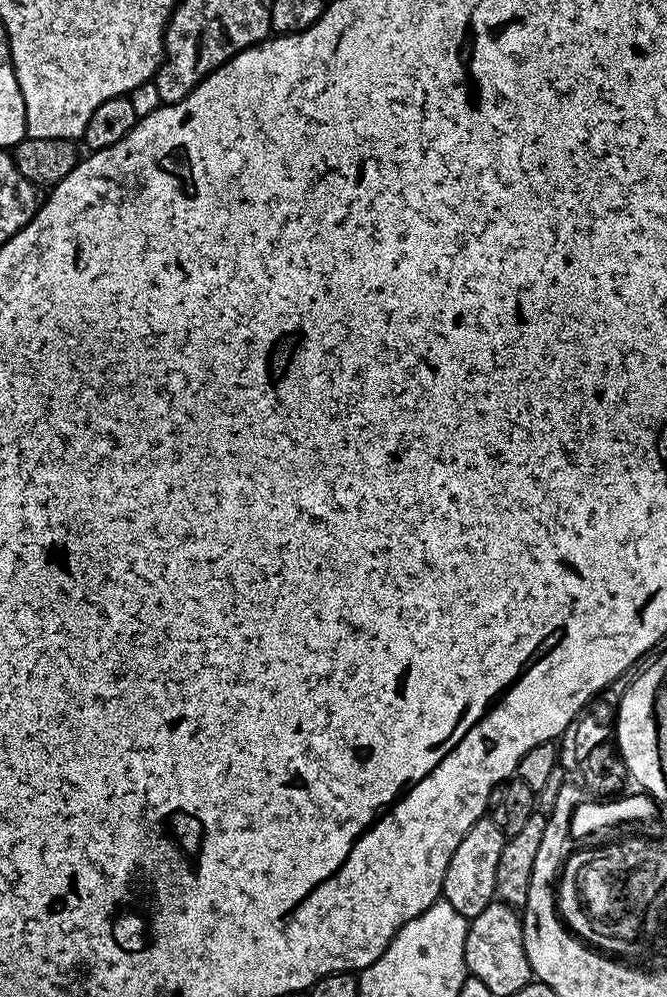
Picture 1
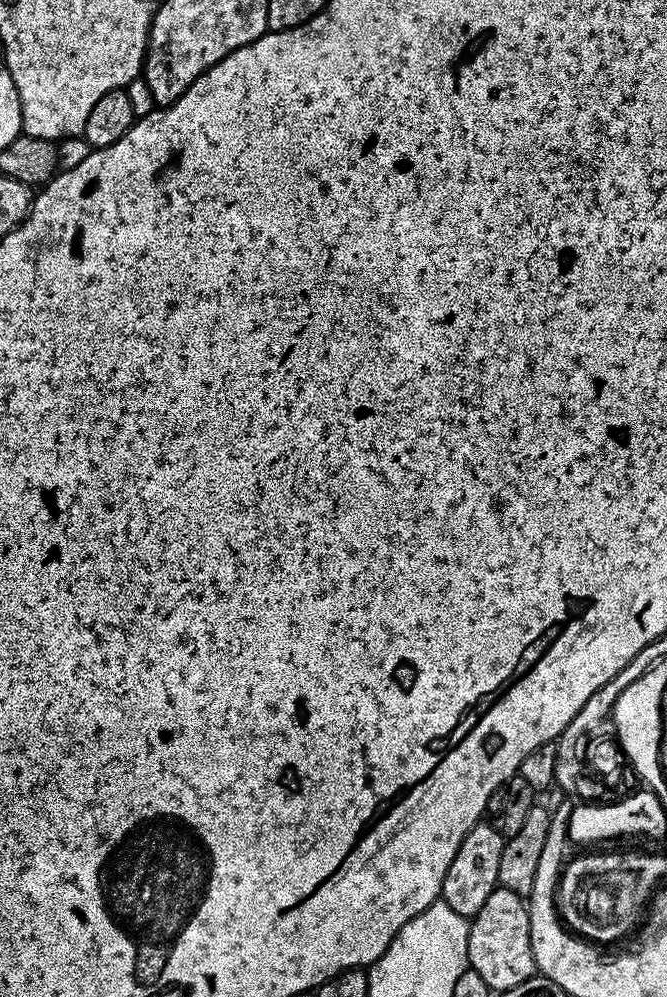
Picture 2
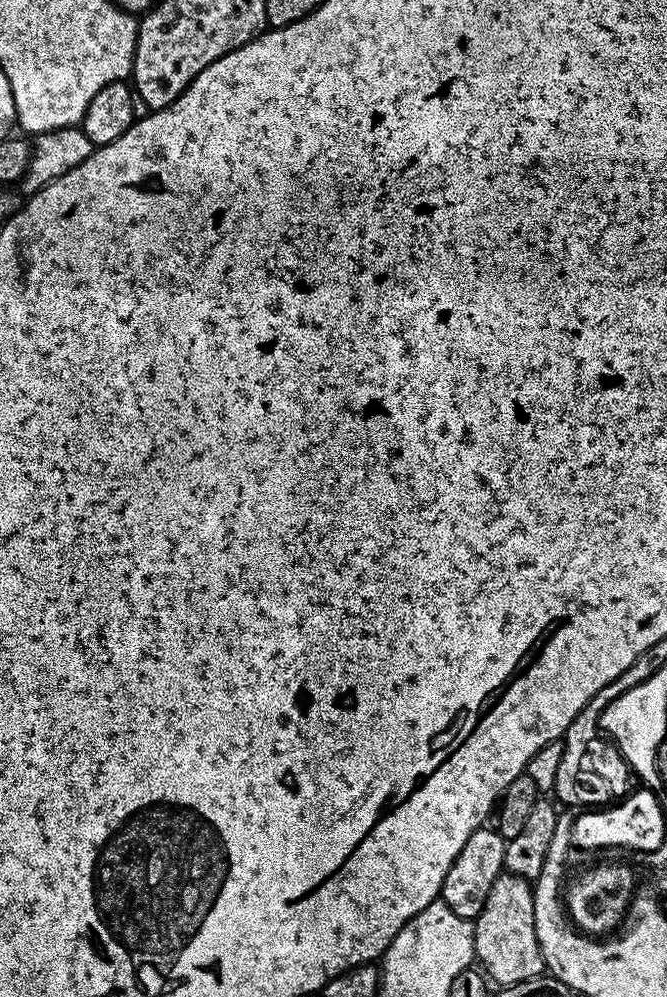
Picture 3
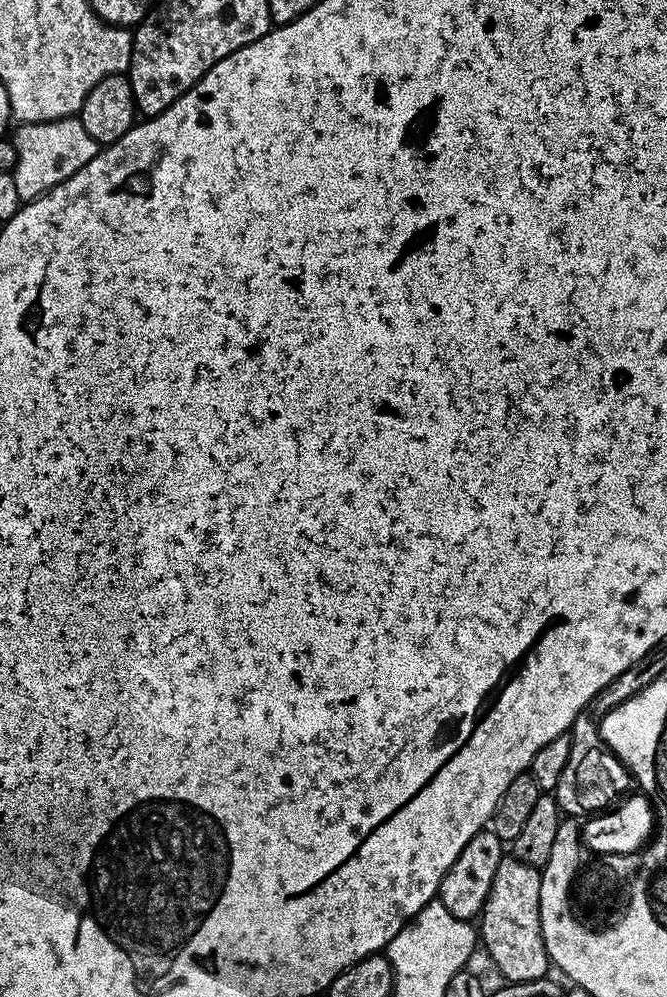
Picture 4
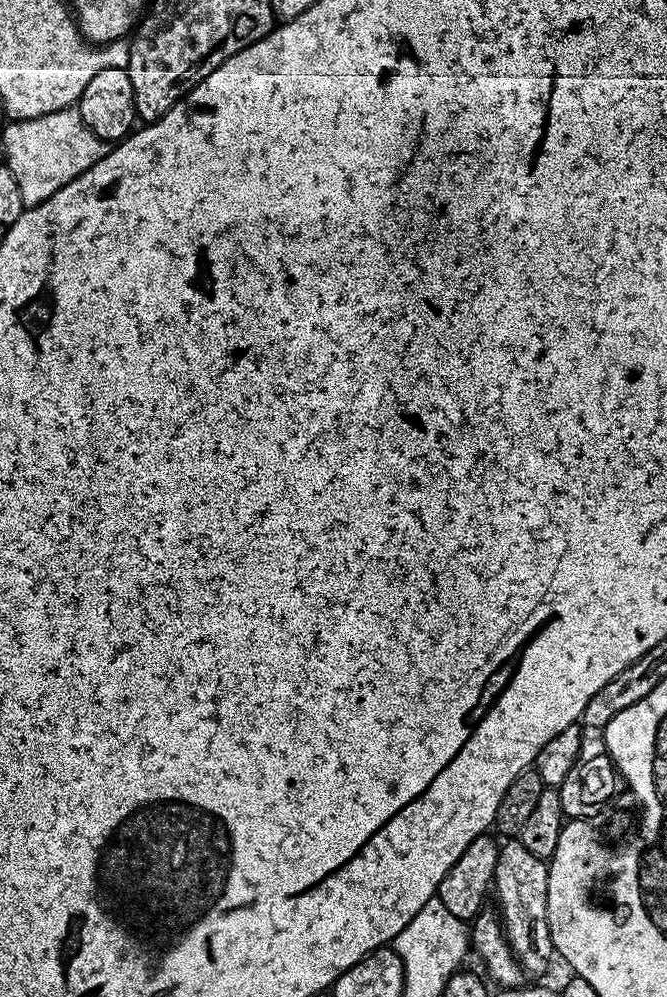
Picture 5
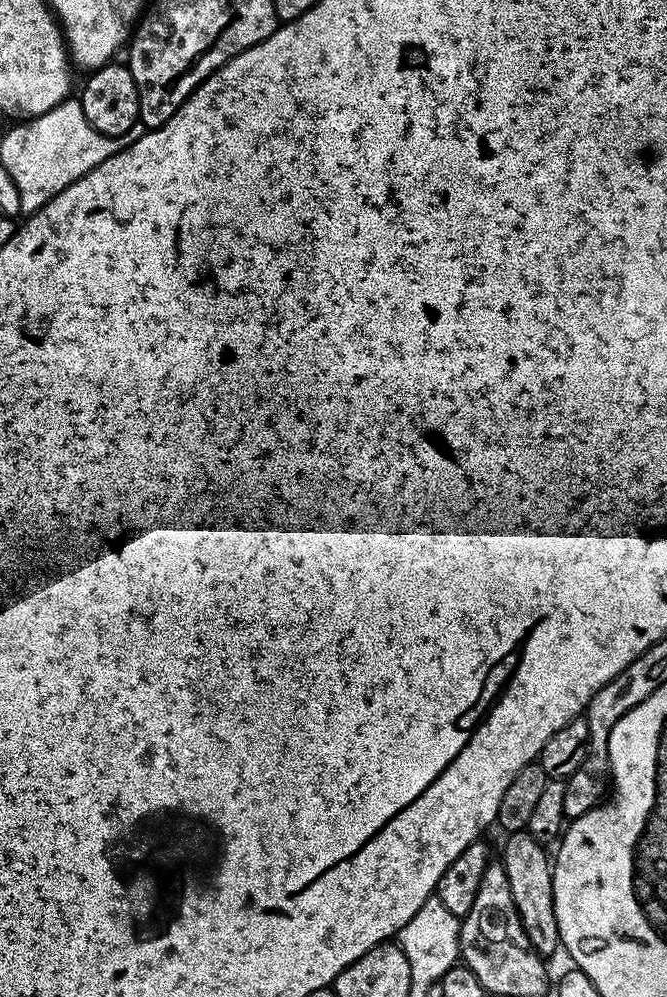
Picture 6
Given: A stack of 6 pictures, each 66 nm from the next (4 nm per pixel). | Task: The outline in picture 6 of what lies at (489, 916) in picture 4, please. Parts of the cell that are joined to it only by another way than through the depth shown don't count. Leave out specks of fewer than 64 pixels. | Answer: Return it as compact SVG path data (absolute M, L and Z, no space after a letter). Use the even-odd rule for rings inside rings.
M527 830L510 832L503 837L504 857L502 863L506 870L506 882L510 882L510 894L514 894L514 906L520 915L522 926L528 935L532 948L542 958L549 958L561 947L560 931L554 914L554 886L552 885L552 866L550 852L545 845L537 842Z

